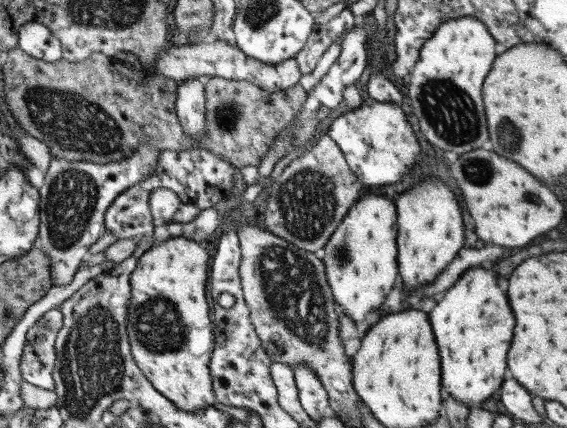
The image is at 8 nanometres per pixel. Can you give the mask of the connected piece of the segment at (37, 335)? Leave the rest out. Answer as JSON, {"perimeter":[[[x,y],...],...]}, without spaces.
{"perimeter":[[[59,305],[39,315],[39,320],[27,331],[22,349],[19,375],[23,381],[41,389],[53,390],[51,370],[54,366],[54,340],[61,328],[63,315]]]}

